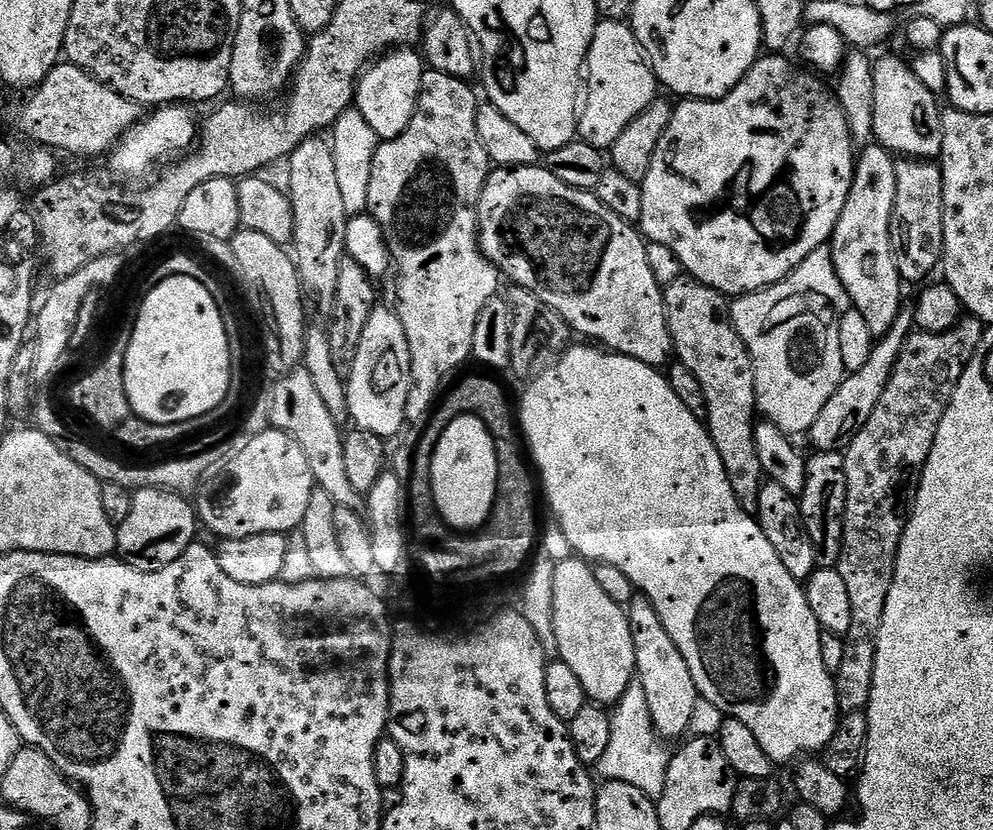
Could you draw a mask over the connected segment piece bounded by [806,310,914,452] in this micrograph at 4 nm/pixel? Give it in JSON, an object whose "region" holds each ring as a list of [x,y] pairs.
{"region":[[[901,310],[898,318],[894,318],[894,324],[890,326],[890,330],[873,343],[872,353],[866,366],[862,366],[862,370],[854,370],[845,375],[838,390],[834,390],[830,402],[826,402],[822,414],[818,414],[814,426],[806,434],[807,439],[812,439],[813,449],[816,452],[844,452],[848,449],[858,430],[862,430],[870,414],[874,414],[874,406],[878,406],[878,398],[882,398],[882,393],[890,382],[890,374],[898,362],[898,354],[902,354],[904,339],[912,335],[913,331],[913,313]]]}

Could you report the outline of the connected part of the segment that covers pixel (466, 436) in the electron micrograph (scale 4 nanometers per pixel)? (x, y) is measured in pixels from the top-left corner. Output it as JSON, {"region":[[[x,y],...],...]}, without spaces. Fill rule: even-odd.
{"region":[[[462,415],[454,418],[450,426],[443,430],[438,438],[438,446],[434,450],[432,459],[432,493],[436,510],[441,520],[449,529],[468,534],[471,528],[483,529],[492,514],[492,507],[496,501],[496,487],[498,486],[498,454],[496,453],[497,439],[492,436],[486,425],[476,416]]]}

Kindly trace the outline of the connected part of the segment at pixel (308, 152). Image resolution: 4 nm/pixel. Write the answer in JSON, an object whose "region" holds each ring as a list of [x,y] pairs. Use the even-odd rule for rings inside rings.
{"region":[[[319,135],[308,137],[287,157],[286,191],[294,210],[294,234],[290,248],[294,253],[300,283],[309,297],[316,296],[317,306],[328,314],[336,301],[338,266],[346,254],[344,243],[350,217],[342,203],[332,145],[327,139],[320,139],[324,138]]]}

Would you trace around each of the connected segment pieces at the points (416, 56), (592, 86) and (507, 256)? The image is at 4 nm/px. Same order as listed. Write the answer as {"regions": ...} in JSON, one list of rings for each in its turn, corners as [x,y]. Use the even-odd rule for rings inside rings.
{"regions":[[[[411,47],[389,51],[364,69],[356,85],[354,107],[370,122],[381,141],[398,138],[410,126],[418,106],[418,94],[426,71],[423,55]]],[[[601,19],[594,30],[586,61],[586,91],[578,112],[579,139],[601,150],[611,149],[612,144],[618,142],[618,134],[622,134],[650,102],[658,99],[656,88],[656,75],[631,27],[622,20]]],[[[547,166],[497,167],[489,171],[484,184],[476,222],[480,252],[500,269],[501,277],[508,279],[509,276],[515,287],[530,290],[546,306],[558,310],[573,333],[597,336],[605,349],[655,369],[669,363],[673,350],[664,313],[664,293],[646,259],[648,244],[633,225],[618,218],[614,210],[606,210],[598,202],[595,191],[584,192],[566,186],[566,182],[558,182]]]]}

